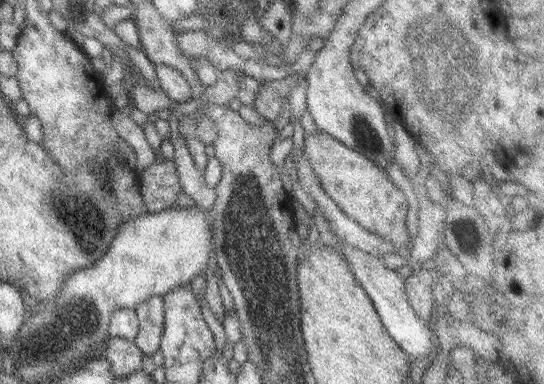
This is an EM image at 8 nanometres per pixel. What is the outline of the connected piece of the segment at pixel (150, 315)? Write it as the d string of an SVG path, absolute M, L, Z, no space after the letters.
M151 296L134 307L138 330L132 344L142 354L151 355L158 349L164 327L163 300L161 296Z

